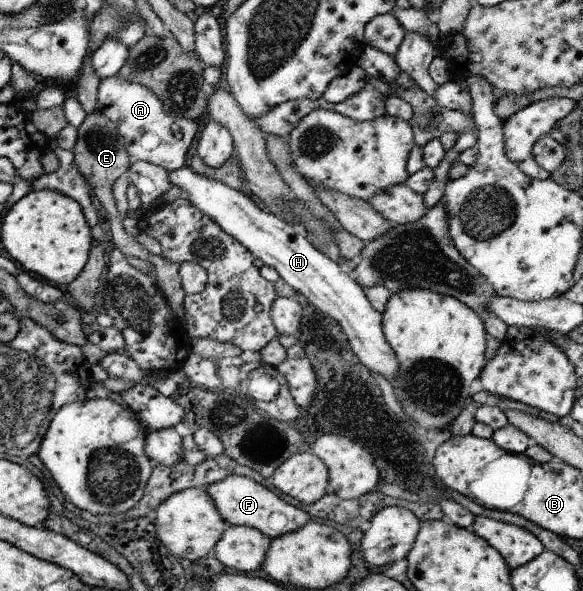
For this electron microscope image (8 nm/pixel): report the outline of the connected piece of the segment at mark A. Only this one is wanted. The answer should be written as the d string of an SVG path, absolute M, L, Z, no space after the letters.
M118 74L102 78L98 87L97 109L116 125L132 161L142 160L174 171L186 167L186 153L198 133L196 120L174 118L148 86L128 81Z

